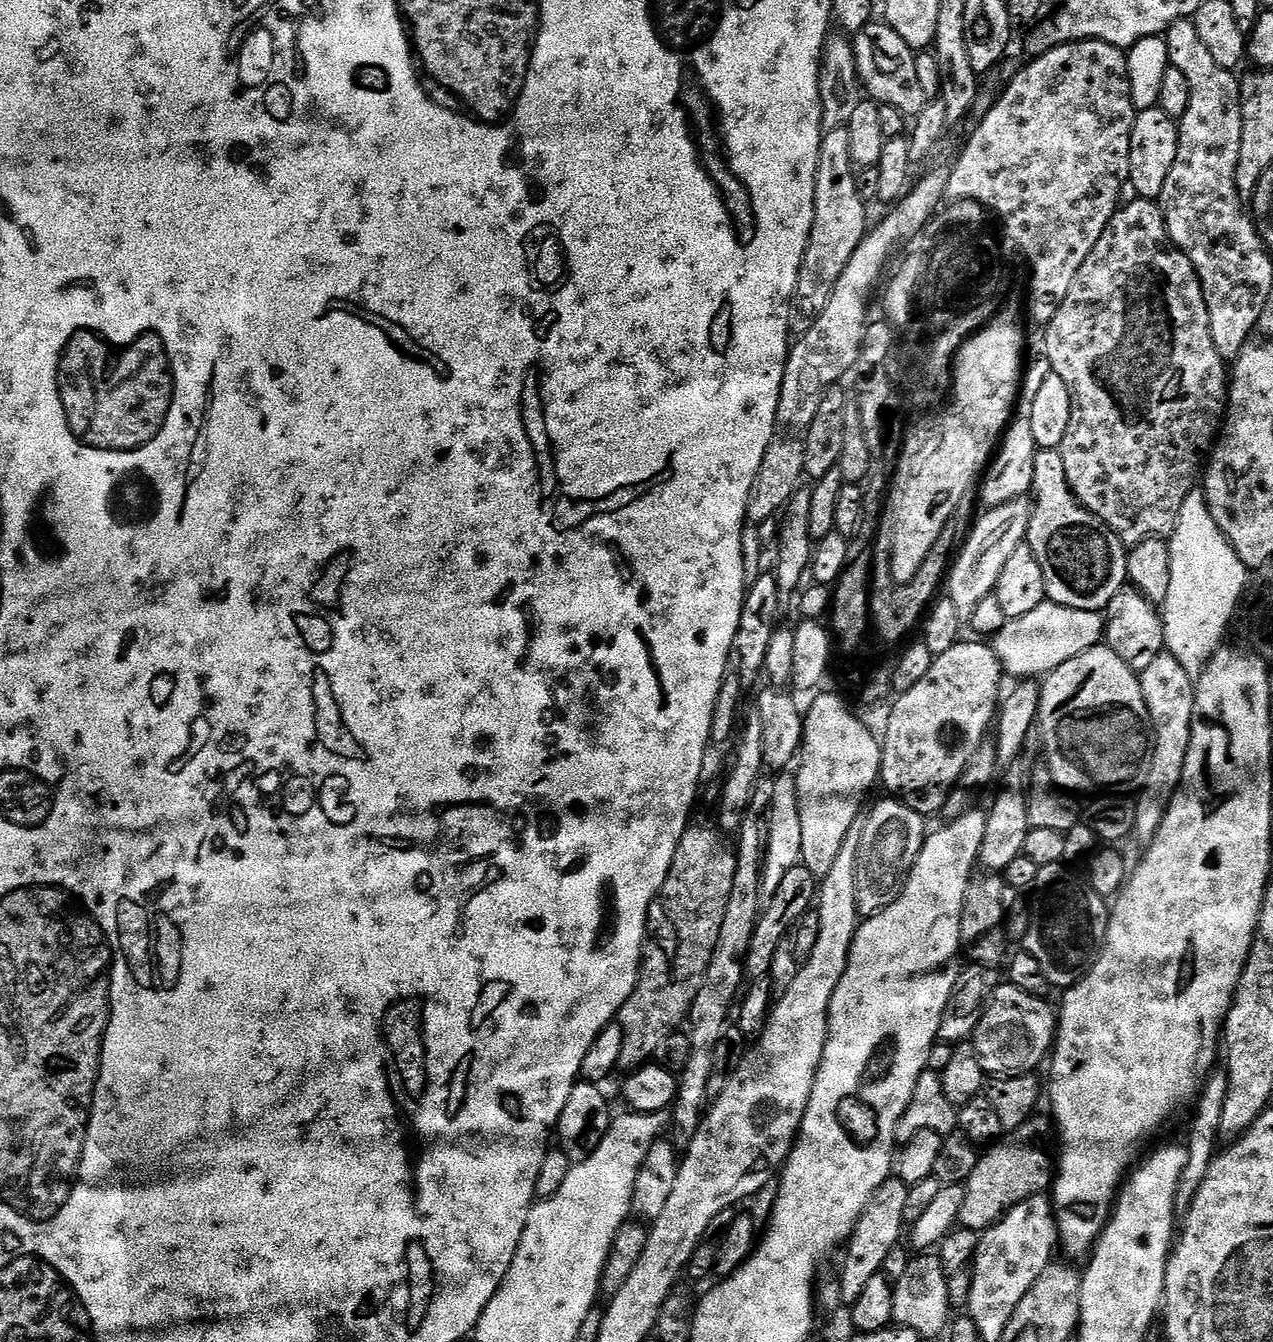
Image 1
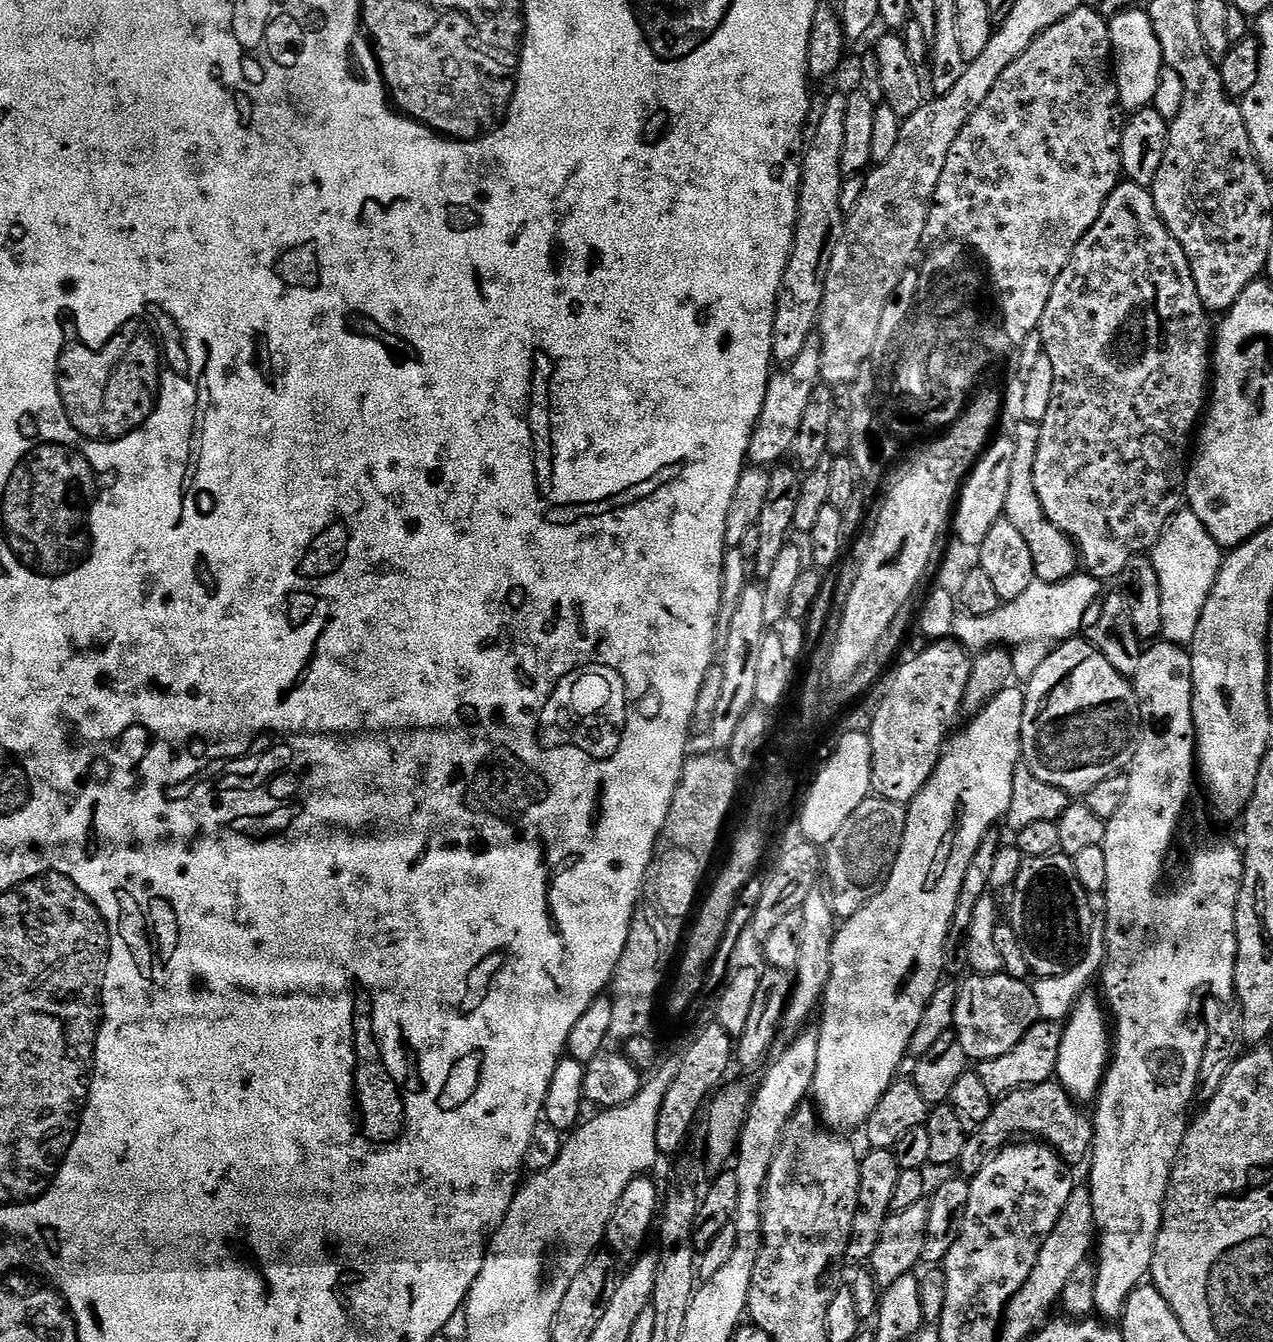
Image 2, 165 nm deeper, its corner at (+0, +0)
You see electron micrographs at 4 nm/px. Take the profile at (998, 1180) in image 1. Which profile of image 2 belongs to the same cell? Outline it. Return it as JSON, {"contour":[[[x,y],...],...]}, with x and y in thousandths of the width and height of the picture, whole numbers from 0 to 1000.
{"contour":[[[831,806],[800,811],[792,817],[785,817],[780,822],[779,829],[775,833],[775,836],[761,846],[759,854],[756,856],[753,873],[757,873],[756,876],[760,878],[767,876],[778,861],[791,855],[799,848],[810,848],[829,855],[840,869],[846,869],[851,864],[852,867],[857,862],[861,842],[859,832],[855,829],[854,832],[848,826],[851,825]]]}

